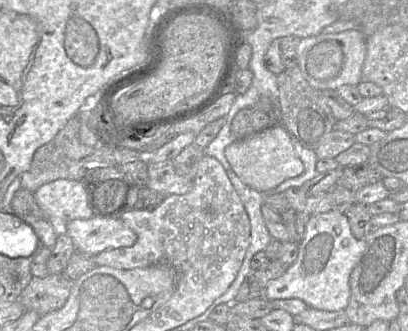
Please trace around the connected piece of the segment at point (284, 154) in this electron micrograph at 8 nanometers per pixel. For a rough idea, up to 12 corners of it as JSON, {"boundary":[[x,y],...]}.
{"boundary":[[283,125],[224,154],[240,180],[268,192],[304,172]]}

